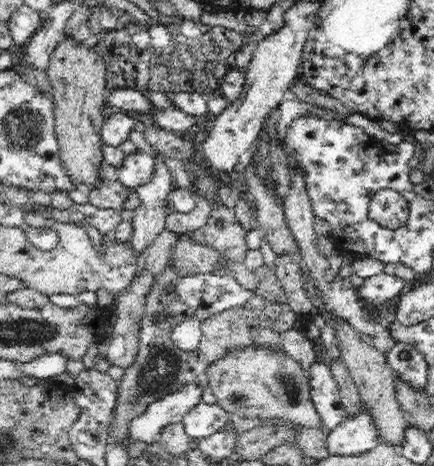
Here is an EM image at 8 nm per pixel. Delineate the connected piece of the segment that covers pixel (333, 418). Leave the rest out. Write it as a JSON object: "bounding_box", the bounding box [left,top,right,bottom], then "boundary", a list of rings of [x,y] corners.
{"bounding_box":[309,364,347,432],"boundary":[[[317,364],[309,367],[309,382],[313,403],[329,432],[347,419],[340,399],[339,385],[335,382],[330,367]]]}

